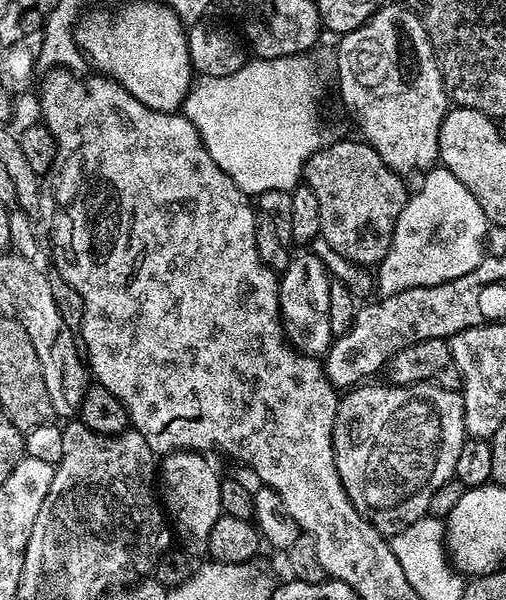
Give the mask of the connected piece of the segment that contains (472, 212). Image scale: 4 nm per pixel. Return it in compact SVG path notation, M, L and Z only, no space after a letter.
M443 166L433 167L421 180L420 189L409 195L402 214L398 214L390 250L375 269L381 297L398 295L411 287L448 283L469 274L486 257L484 239L490 225L478 198Z

